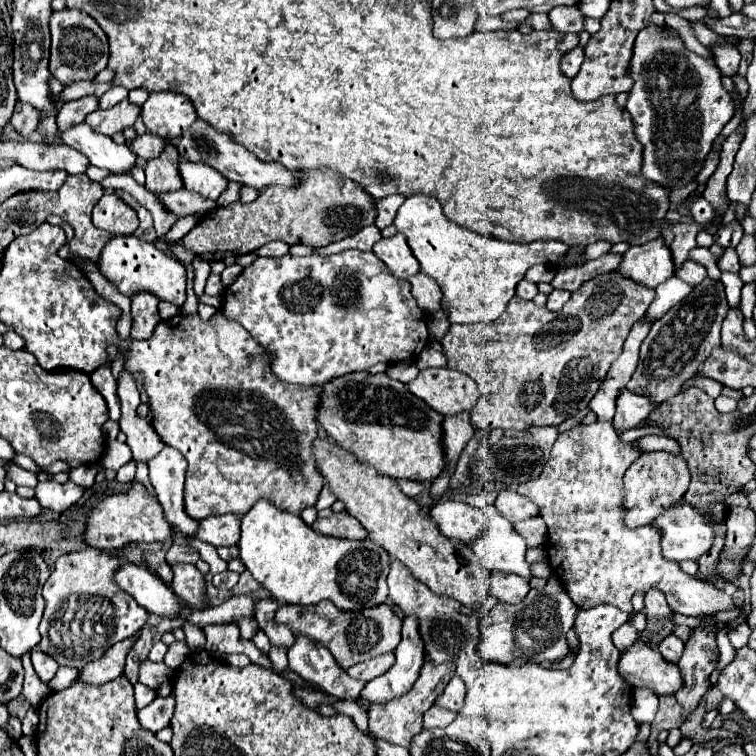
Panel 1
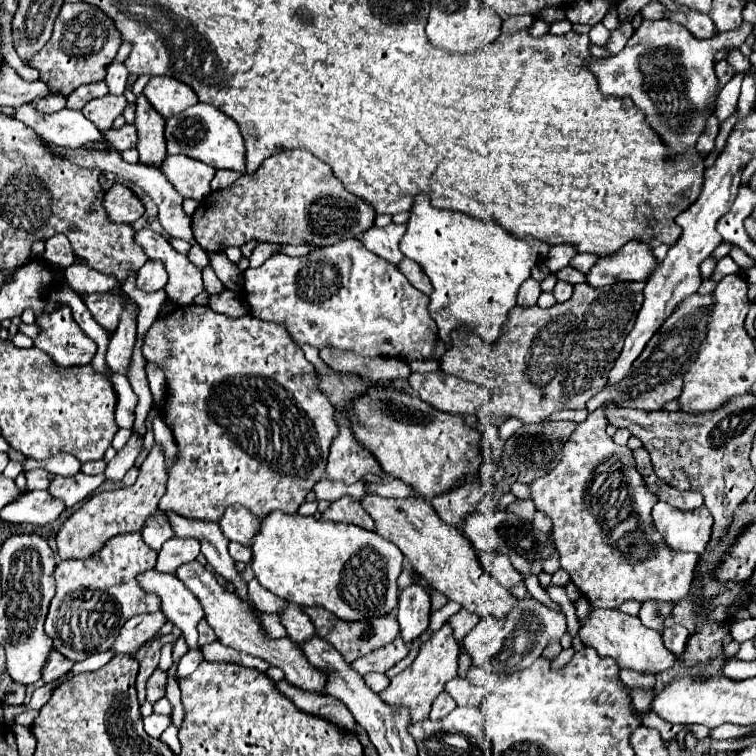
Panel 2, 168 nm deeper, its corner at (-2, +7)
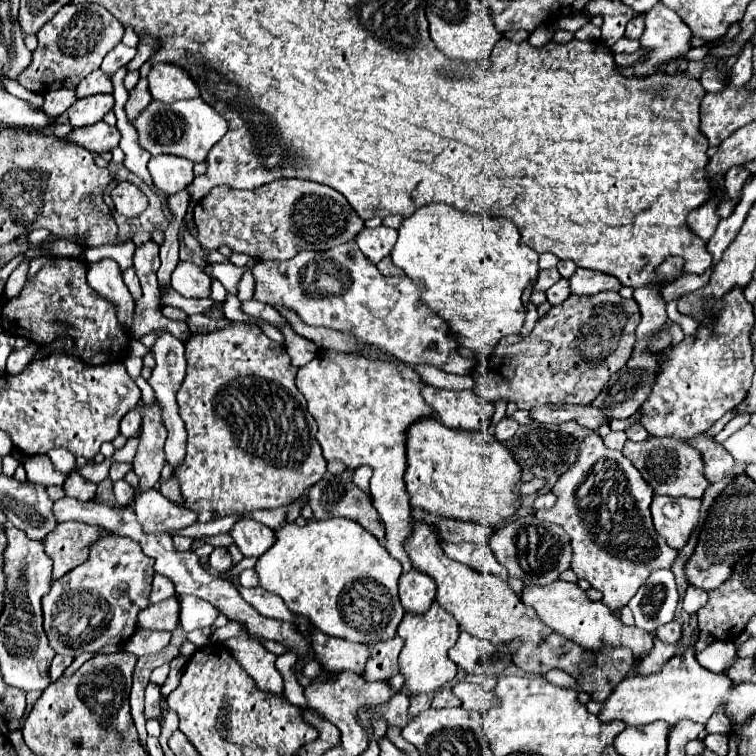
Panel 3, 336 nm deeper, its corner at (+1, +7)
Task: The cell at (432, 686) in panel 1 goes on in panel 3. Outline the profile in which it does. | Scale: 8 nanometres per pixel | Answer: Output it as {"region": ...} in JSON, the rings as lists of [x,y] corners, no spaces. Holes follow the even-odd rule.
{"region":[[[436,601],[422,615],[406,613],[398,625],[398,635],[404,639],[404,647],[400,651],[400,673],[406,677],[404,687],[408,691],[412,691],[414,695],[438,691],[444,683],[454,679],[458,667],[454,665],[454,661],[448,659],[448,649],[456,643],[460,635],[460,625]]]}

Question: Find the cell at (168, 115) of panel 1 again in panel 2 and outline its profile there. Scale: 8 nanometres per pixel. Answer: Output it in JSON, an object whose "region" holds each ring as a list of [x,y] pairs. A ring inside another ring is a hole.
{"region":[[[151,77],[143,95],[163,119],[175,117],[199,101],[189,85],[173,77]]]}

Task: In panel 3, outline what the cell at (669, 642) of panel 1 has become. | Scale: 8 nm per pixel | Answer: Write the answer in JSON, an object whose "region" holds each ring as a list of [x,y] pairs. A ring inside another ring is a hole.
{"region":[[[670,621],[666,625],[662,625],[662,629],[656,629],[656,637],[662,643],[676,643],[682,635],[682,623],[678,621]]]}

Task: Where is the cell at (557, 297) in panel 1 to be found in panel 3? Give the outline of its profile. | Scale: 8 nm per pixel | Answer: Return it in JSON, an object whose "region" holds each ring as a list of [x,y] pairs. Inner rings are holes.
{"region":[[[560,279],[554,287],[550,287],[550,289],[546,291],[546,295],[548,295],[548,303],[550,303],[550,305],[558,305],[558,303],[566,301],[566,299],[570,297],[568,281],[566,281],[566,279]]]}

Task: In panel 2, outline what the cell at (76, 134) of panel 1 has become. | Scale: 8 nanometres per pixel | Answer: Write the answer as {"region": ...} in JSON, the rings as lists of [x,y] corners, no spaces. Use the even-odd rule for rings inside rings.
{"region":[[[25,103],[17,107],[15,115],[19,121],[35,129],[45,141],[53,141],[63,147],[83,147],[87,143],[107,143],[103,133],[81,113],[61,109],[53,115],[39,113],[33,105]]]}

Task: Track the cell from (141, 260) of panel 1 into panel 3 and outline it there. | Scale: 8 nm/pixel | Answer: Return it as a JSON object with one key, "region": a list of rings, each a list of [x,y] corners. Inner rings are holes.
{"region":[[[178,263],[178,267],[172,273],[172,287],[182,297],[210,297],[210,285],[212,279],[194,263]]]}

